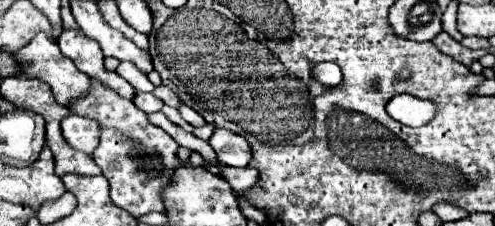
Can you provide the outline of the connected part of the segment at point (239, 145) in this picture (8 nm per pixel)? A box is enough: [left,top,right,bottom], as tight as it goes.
[208,129,252,167]

